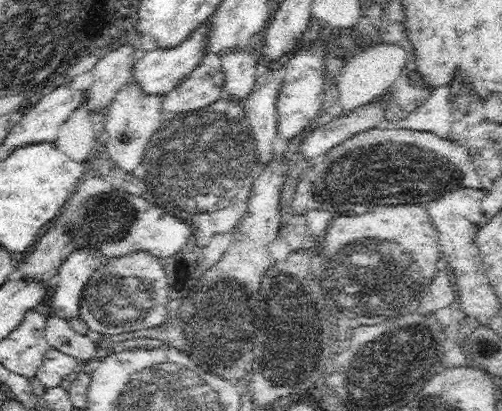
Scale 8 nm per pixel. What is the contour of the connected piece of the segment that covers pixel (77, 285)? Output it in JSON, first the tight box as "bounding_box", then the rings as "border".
{"bounding_box":[51,247,104,320],"border":[[[76,247],[66,256],[58,273],[58,284],[51,290],[53,315],[70,320],[79,316],[80,294],[92,272],[104,264],[103,254],[92,247]]]}

